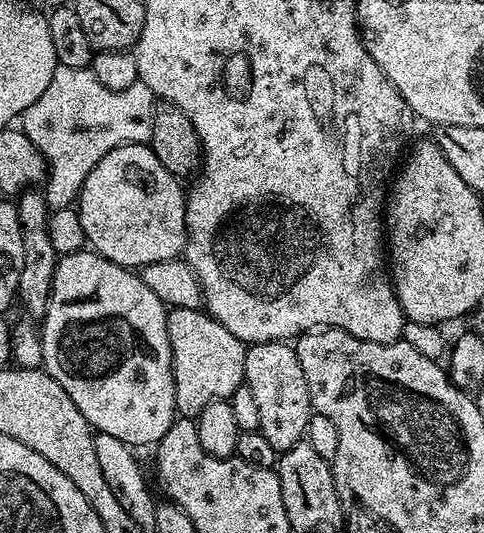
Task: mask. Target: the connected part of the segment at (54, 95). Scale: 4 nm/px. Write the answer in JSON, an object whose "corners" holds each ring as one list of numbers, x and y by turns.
{"corners":[[58,65,49,81,49,86,21,116,21,130,33,141,33,145,47,160,48,177,45,183,46,203,48,210,72,206,78,200,78,194,84,181,97,161,105,155,127,143,150,142,152,137,153,109,157,102,156,96,147,85,134,83,121,91,106,89,91,68,71,69]]}

